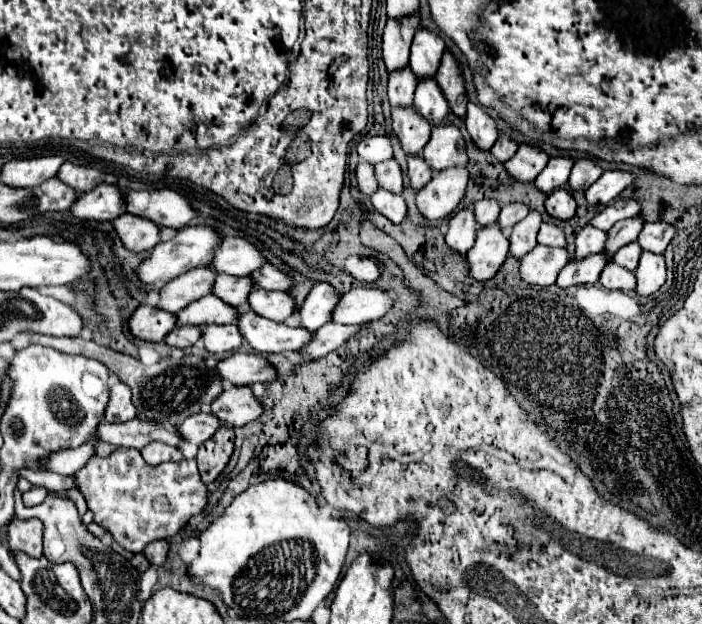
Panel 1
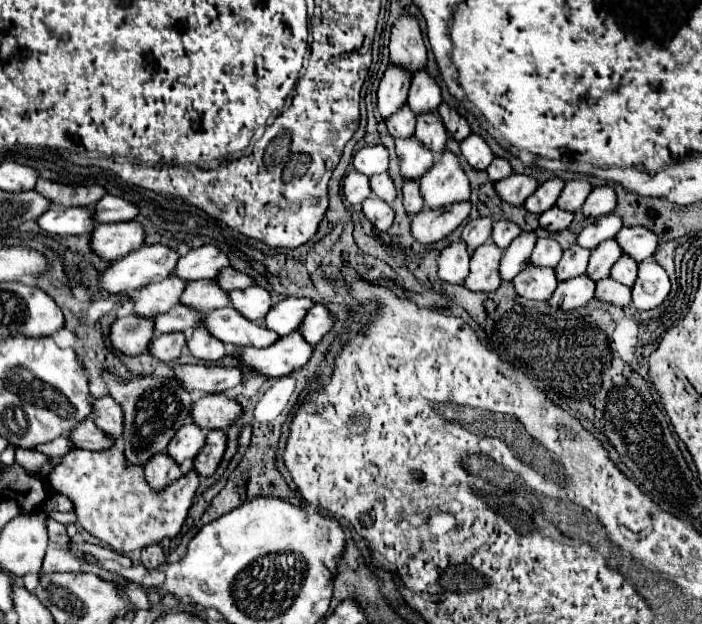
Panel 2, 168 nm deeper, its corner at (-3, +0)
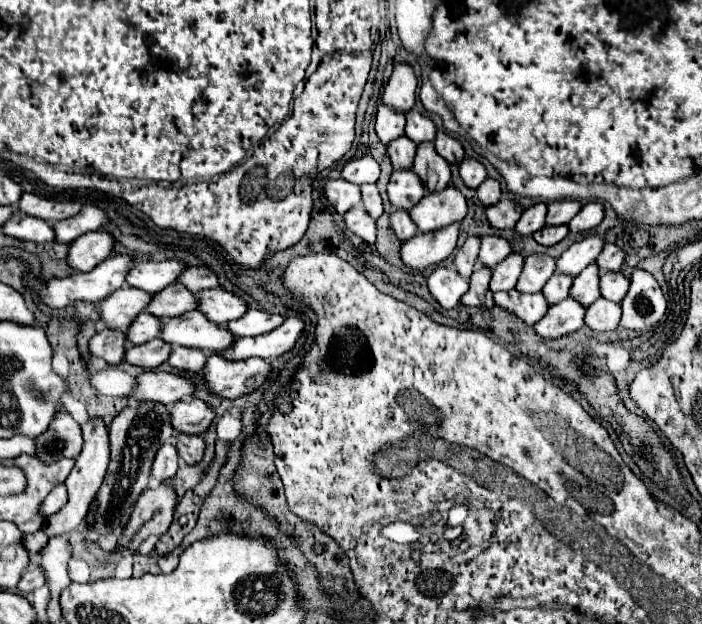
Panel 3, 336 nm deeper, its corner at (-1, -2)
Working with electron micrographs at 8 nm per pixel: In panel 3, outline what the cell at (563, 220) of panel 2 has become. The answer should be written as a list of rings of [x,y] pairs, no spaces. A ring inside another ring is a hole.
[[[563,224],[563,226],[543,226],[533,234],[533,238],[543,246],[553,246],[553,244],[561,242],[567,234],[569,234],[567,224]]]

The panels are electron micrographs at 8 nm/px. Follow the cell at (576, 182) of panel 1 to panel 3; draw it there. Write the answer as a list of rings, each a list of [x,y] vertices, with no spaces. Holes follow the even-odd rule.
[[[555,200],[547,204],[547,220],[545,224],[549,226],[559,226],[559,224],[569,224],[569,220],[581,210],[579,200]]]

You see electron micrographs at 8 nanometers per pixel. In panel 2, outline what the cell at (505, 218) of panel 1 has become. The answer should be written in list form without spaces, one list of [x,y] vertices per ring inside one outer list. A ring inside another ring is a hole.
[[[501,220],[501,222],[495,222],[495,224],[493,224],[493,234],[491,234],[491,238],[493,238],[493,242],[495,242],[501,250],[505,250],[519,234],[521,234],[521,230],[519,230],[517,224],[507,222],[507,220]]]

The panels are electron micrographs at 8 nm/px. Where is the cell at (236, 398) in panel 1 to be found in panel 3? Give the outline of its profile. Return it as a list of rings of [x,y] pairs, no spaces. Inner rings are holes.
[[[179,400],[171,408],[173,428],[185,434],[205,434],[215,418],[215,408],[203,400]]]

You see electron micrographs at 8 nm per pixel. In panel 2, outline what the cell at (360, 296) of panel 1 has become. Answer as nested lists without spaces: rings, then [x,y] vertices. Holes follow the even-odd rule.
[[[315,304],[305,316],[305,322],[301,322],[301,326],[297,328],[297,332],[305,336],[305,342],[315,346],[331,328],[333,328],[333,318],[329,316],[327,308],[323,304]]]

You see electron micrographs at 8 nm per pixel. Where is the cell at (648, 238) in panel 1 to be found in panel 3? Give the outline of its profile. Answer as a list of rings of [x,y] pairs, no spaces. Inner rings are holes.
[[[605,244],[603,246],[603,252],[597,256],[597,264],[601,270],[611,270],[611,272],[617,272],[621,270],[621,264],[625,262],[625,252],[623,248],[619,248],[617,244]]]

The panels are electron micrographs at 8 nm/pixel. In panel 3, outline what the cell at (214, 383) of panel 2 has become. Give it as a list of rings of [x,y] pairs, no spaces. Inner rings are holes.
[[[149,370],[139,374],[139,386],[135,390],[137,400],[153,400],[161,404],[175,404],[179,400],[191,400],[197,386],[185,374]]]

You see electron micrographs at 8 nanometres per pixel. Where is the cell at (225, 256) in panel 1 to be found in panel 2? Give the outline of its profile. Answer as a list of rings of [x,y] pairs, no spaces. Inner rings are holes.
[[[199,246],[179,258],[173,276],[185,282],[215,278],[223,266],[229,266],[229,260],[221,250],[217,250],[215,246]]]

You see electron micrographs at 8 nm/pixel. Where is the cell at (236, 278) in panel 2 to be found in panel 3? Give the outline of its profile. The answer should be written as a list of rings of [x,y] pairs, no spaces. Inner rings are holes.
[[[191,266],[187,272],[183,272],[181,284],[185,284],[191,292],[201,292],[201,290],[207,290],[207,288],[215,288],[219,286],[219,276],[207,268],[201,268],[201,266]]]

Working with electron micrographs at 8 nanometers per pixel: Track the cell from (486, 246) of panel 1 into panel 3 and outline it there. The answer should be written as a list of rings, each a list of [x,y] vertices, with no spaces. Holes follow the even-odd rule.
[[[479,266],[471,278],[469,278],[469,290],[463,294],[461,302],[465,306],[493,306],[493,292],[489,290],[489,280],[491,280],[491,268]]]

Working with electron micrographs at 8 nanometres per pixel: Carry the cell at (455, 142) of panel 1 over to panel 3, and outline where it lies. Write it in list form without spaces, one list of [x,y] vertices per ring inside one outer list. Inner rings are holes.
[[[449,184],[439,192],[429,192],[427,196],[423,196],[423,200],[419,200],[419,204],[409,210],[409,214],[419,230],[439,230],[465,218],[467,200],[457,186]]]

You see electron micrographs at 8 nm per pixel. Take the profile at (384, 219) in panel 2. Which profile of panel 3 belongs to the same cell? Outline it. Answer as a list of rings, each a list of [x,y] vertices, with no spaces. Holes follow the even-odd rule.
[[[355,206],[349,212],[345,212],[345,224],[351,232],[361,236],[365,242],[375,242],[377,238],[377,222],[369,216],[369,212],[363,206]]]

